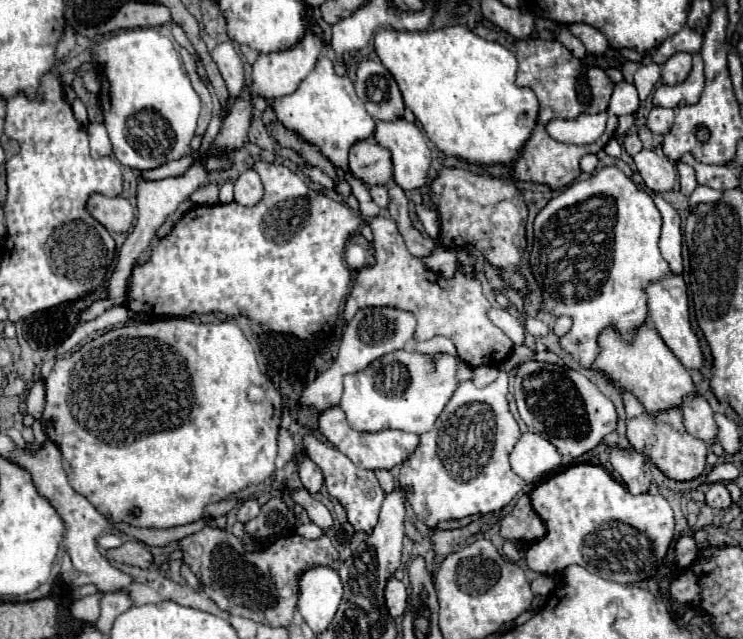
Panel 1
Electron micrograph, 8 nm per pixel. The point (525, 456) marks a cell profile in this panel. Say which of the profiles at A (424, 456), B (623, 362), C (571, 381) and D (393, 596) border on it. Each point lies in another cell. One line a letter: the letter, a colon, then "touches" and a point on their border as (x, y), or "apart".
A: touches (511, 465)
B: apart
C: touches (549, 442)
D: apart

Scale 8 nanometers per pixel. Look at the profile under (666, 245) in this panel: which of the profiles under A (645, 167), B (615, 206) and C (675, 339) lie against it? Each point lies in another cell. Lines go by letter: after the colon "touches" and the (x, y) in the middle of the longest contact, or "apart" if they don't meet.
A: touches (641, 177)
B: touches (659, 214)
C: touches (677, 273)

